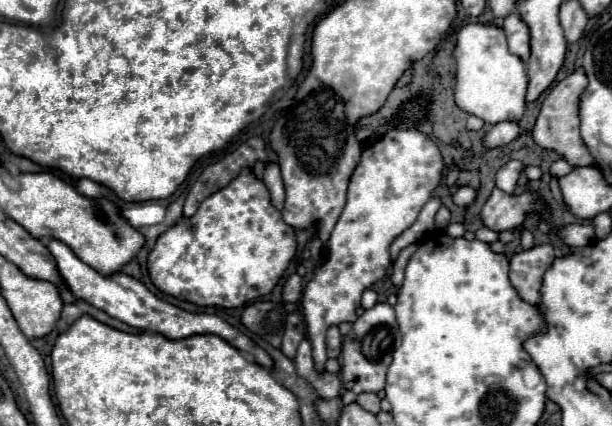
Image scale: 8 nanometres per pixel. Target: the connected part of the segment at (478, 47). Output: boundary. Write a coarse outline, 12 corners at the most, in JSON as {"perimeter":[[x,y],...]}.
{"perimeter":[[494,25],[458,33],[456,105],[520,121],[528,75]]}

